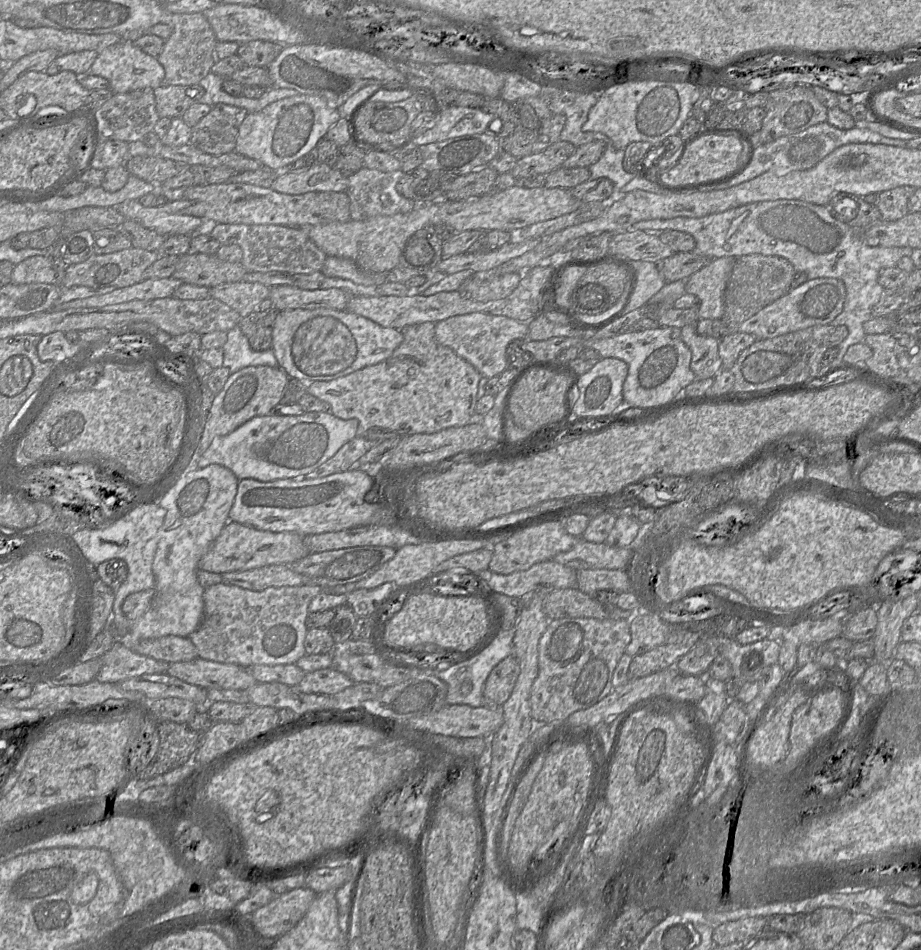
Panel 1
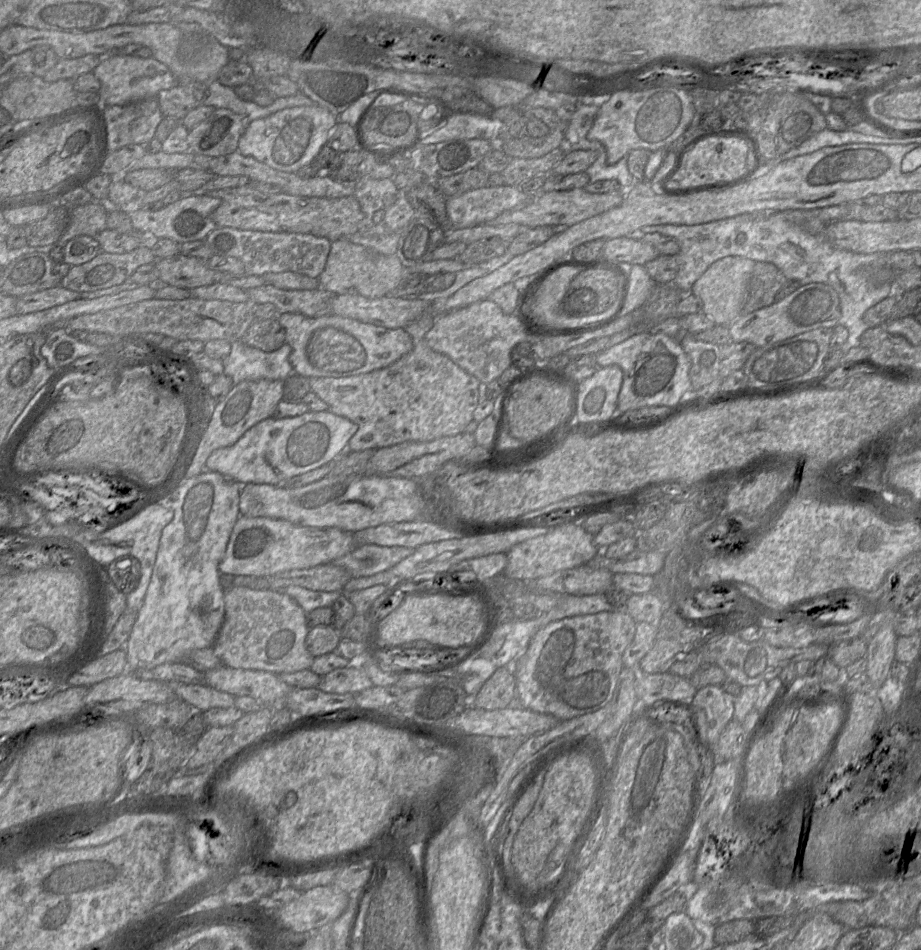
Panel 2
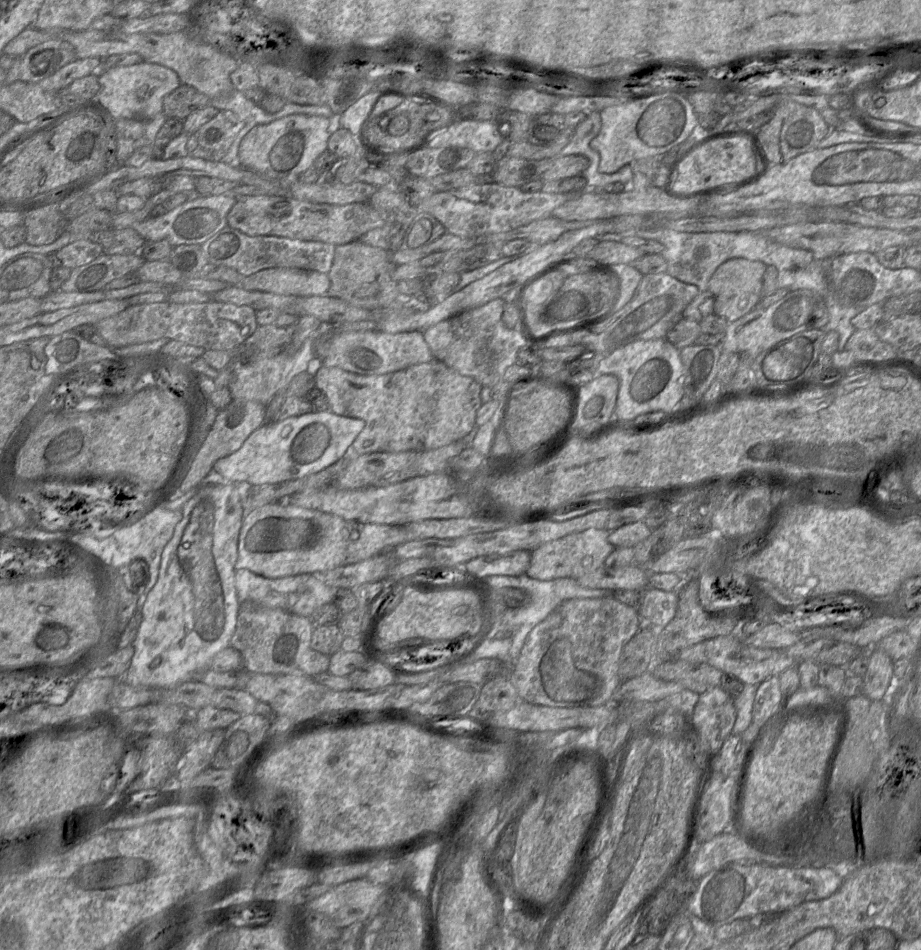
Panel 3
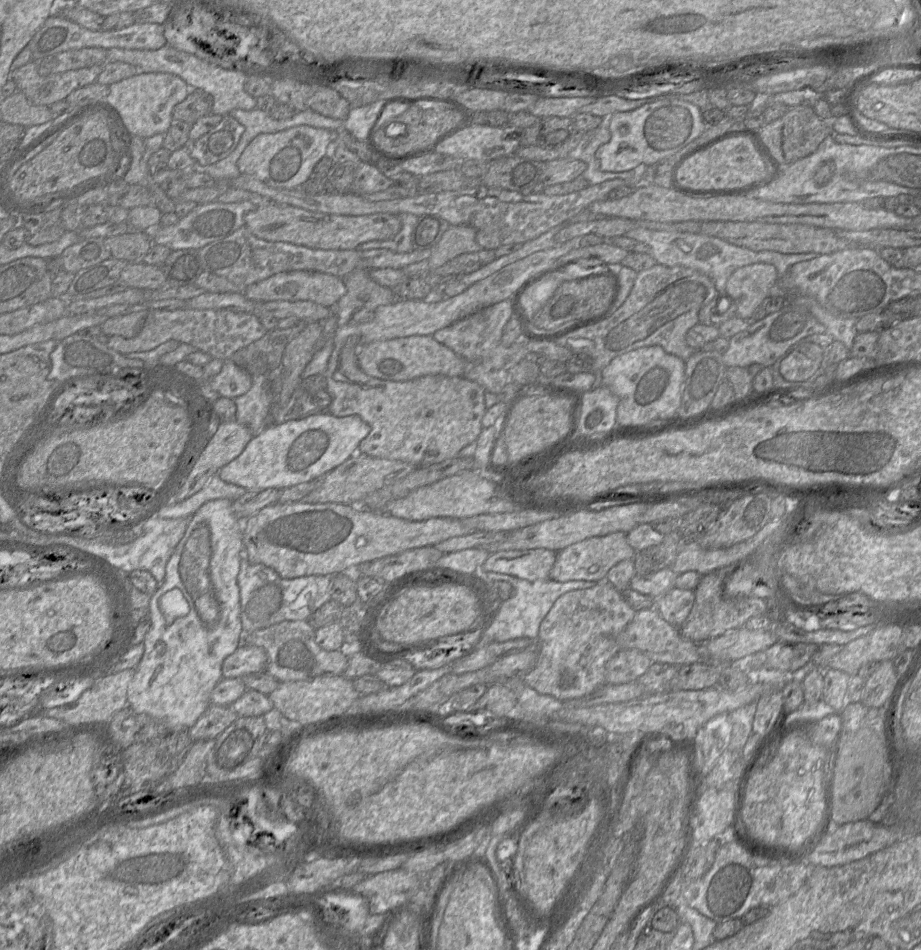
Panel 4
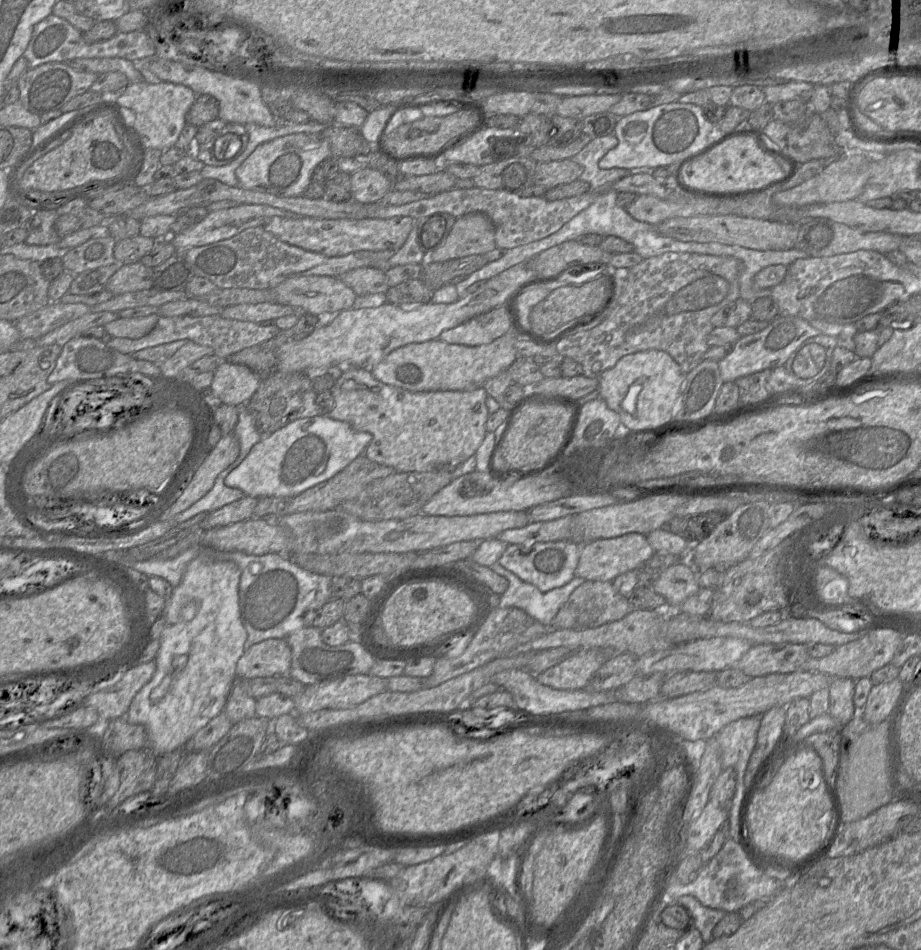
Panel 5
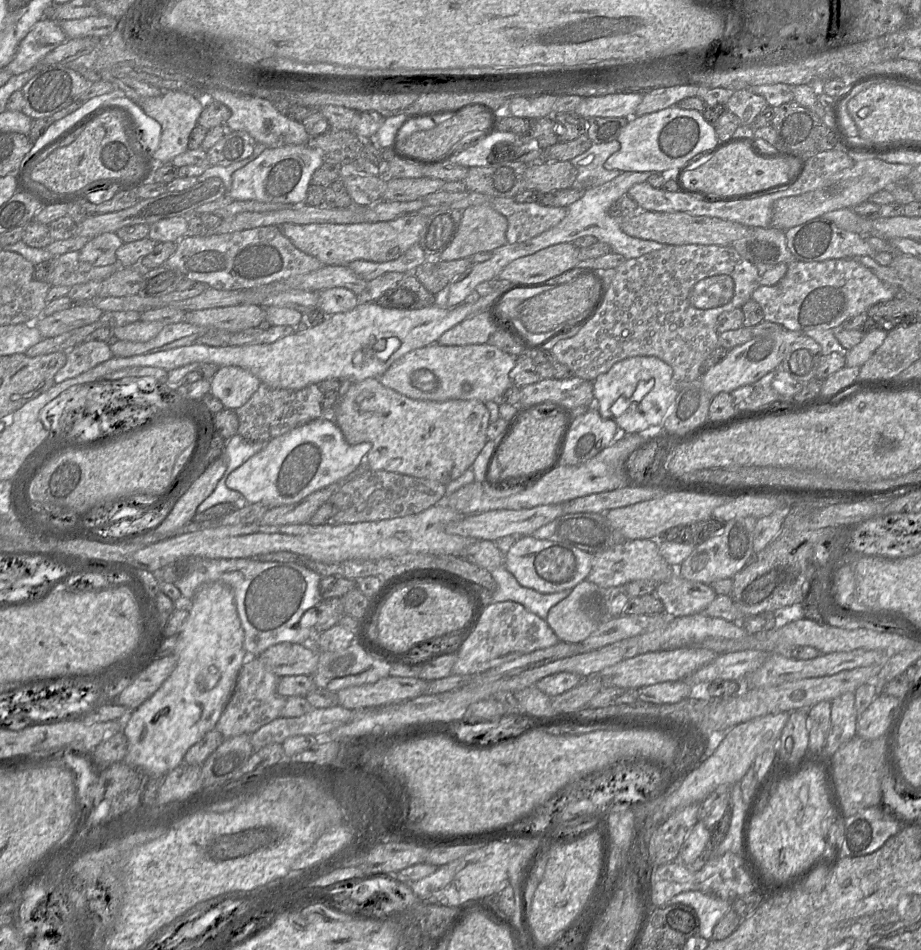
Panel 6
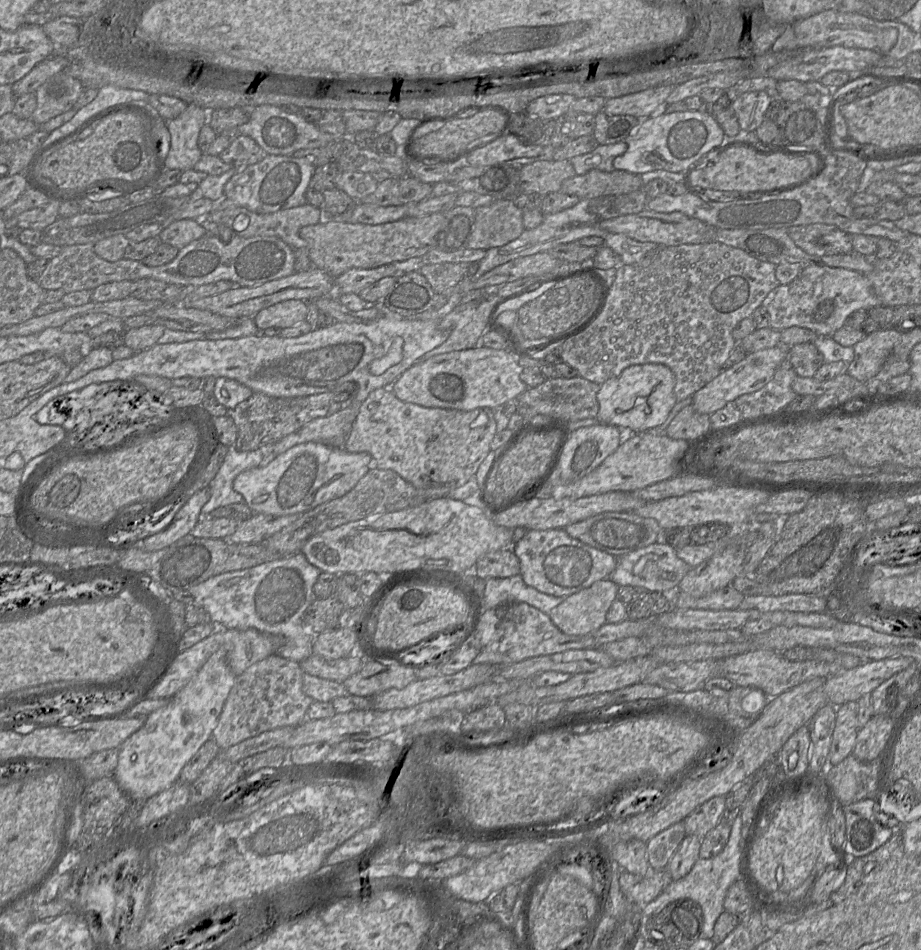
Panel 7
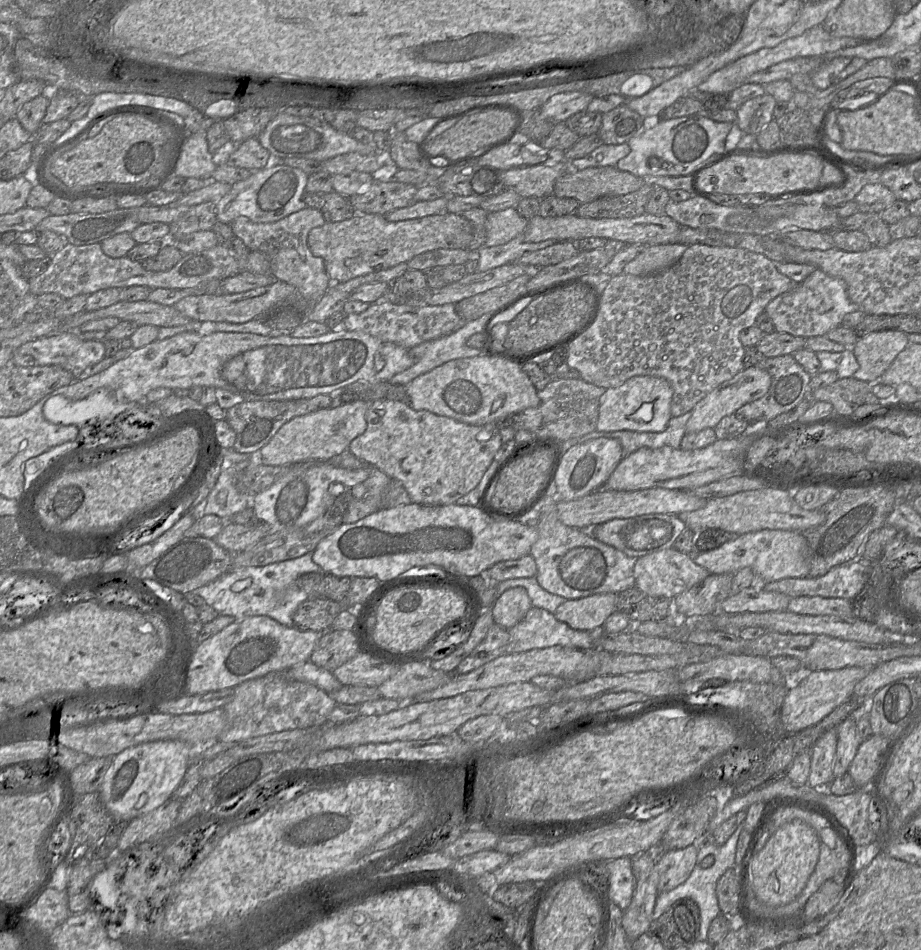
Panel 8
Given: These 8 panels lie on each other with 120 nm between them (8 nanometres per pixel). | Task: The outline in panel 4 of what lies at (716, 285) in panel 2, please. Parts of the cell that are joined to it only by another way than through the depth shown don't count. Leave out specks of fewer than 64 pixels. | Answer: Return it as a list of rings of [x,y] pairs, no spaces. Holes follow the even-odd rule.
[[[754,263],[737,268],[725,286],[725,294],[736,304],[736,316],[753,320],[755,311],[769,296],[770,289],[778,278],[776,267],[768,263]]]

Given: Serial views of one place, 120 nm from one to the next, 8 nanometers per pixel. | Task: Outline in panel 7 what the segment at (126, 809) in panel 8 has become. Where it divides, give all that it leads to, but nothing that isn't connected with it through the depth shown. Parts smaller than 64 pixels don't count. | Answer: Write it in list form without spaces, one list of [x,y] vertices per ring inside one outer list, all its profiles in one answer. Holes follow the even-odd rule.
[[[218,649],[209,657],[197,674],[169,700],[165,707],[148,715],[145,724],[120,745],[118,764],[111,777],[117,782],[125,800],[135,803],[139,799],[149,799],[178,781],[186,763],[206,741],[212,738],[212,733],[235,680],[236,675],[227,663],[225,650]]]

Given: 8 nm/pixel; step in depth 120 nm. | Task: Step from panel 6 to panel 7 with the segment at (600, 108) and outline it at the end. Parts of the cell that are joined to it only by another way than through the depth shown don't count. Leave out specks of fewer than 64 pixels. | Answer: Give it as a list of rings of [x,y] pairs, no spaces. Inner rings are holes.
[[[660,86],[606,99],[603,111],[607,114],[632,115],[638,119],[645,119],[662,109],[664,102],[675,87]]]

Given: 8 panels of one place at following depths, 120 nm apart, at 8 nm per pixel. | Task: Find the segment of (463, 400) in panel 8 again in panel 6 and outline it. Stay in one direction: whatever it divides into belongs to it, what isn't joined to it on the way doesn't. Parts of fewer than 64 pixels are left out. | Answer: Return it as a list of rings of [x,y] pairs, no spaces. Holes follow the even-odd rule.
[[[432,343],[414,349],[397,360],[379,377],[390,389],[412,399],[445,401],[452,399],[499,401],[512,385],[509,373],[516,365],[516,357],[497,347],[484,344],[444,346]]]

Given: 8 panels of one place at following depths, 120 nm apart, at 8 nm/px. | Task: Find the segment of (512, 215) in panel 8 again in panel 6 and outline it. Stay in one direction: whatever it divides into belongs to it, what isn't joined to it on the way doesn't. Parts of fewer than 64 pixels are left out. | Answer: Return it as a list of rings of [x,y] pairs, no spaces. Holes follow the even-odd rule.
[[[473,205],[462,211],[455,237],[439,259],[451,261],[492,251],[506,243],[507,220],[489,205]]]

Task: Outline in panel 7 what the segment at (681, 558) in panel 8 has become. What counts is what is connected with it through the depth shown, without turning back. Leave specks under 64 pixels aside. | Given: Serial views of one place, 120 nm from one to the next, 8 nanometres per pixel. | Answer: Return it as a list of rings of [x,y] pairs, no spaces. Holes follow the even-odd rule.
[[[662,540],[617,557],[617,559],[617,566],[609,579],[618,586],[641,586],[653,592],[668,591],[675,588],[692,568],[678,557],[673,546]]]

